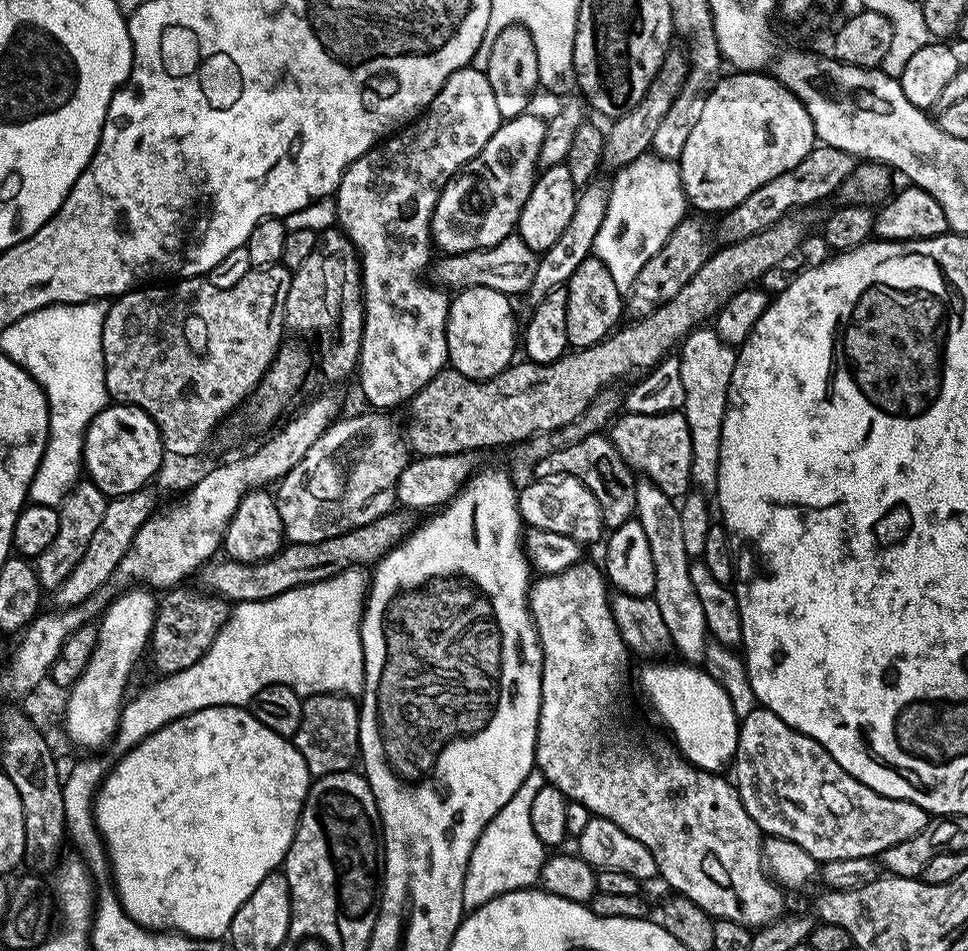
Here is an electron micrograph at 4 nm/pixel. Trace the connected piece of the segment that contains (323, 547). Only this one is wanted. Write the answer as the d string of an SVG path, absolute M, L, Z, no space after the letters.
M393 510L384 516L374 518L374 522L352 528L349 532L343 532L334 538L326 538L322 542L302 542L301 544L288 542L278 554L257 564L220 558L209 563L199 573L200 580L211 595L218 596L222 600L236 604L269 600L278 594L286 594L286 590L294 590L298 586L310 586L326 578L334 578L334 574L342 574L342 570L353 566L375 565L376 561L382 559L391 548L396 547L412 531L414 521L408 516L411 515L407 511Z

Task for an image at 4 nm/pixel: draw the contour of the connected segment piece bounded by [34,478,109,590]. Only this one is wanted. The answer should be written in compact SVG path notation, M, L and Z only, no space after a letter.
M87 478L77 480L76 485L68 491L66 498L58 505L58 534L54 542L50 542L50 546L46 546L46 550L42 550L42 554L34 560L41 589L54 590L62 586L74 566L82 562L82 554L86 554L86 546L90 546L94 530L98 530L106 515L108 502L109 497L102 490L98 490L94 481Z

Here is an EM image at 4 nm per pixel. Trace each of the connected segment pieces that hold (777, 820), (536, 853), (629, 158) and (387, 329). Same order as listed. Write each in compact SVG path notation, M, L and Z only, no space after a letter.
M756 707L740 720L738 746L734 757L734 783L742 806L760 828L761 833L798 842L806 854L818 862L834 858L879 857L890 846L914 838L929 822L929 813L914 802L886 798L870 786L858 782L814 738L791 728L769 708Z
M533 770L526 782L518 786L514 798L510 798L510 802L506 802L506 806L502 806L502 810L494 814L494 818L478 838L464 875L465 909L481 908L496 896L531 889L539 881L546 849L538 834L534 834L534 826L530 826L530 805L534 803L534 794L538 794L538 790L545 786L544 775L539 770Z
M676 46L669 47L664 56L662 66L658 66L658 74L650 82L646 94L642 94L642 102L634 106L634 110L626 110L626 114L615 117L612 124L604 132L604 149L602 150L603 167L605 169L619 170L630 166L638 158L649 155L652 152L654 134L658 130L658 125L662 123L662 118L666 118L670 106L674 106L674 98L682 90L686 82L688 73L688 57L683 51L680 52Z
M471 66L459 68L438 90L434 102L430 102L425 111L410 124L404 125L403 128L392 133L391 136L381 139L366 154L362 154L355 162L344 171L340 184L336 187L334 199L336 202L336 224L339 231L348 237L348 241L356 248L356 254L360 257L360 282L362 285L362 299L364 302L364 329L362 330L362 342L360 343L360 362L358 365L358 377L360 376L360 392L369 400L371 407L376 410L392 410L407 405L408 401L415 396L434 374L438 374L448 364L448 305L450 296L445 289L437 286L435 283L427 282L423 284L420 281L420 275L429 271L433 263L434 245L432 242L432 211L438 202L440 192L448 185L448 181L460 171L464 165L469 164L475 156L494 138L494 134L499 130L502 121L498 114L498 102L494 99L494 90L488 81L488 73L479 72Z

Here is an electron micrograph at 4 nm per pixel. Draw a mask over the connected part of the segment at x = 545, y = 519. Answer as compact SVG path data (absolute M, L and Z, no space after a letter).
M550 474L529 479L525 488L519 489L516 501L520 507L521 521L528 528L554 530L554 534L566 534L574 538L574 542L591 546L600 535L605 535L602 510L598 506L598 498L586 490L586 486L578 478L570 474Z

